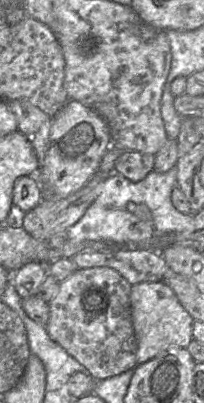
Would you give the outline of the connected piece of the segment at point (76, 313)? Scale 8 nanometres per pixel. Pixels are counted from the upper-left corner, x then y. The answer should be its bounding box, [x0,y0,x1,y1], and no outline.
[44,268,138,381]

